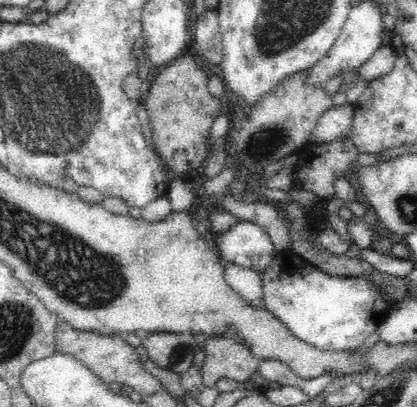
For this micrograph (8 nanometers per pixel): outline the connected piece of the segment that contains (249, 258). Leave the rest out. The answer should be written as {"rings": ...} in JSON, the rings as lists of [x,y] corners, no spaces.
{"rings":[[[239,221],[229,231],[216,235],[216,252],[223,262],[232,262],[260,275],[276,258],[277,250],[264,227]]]}

